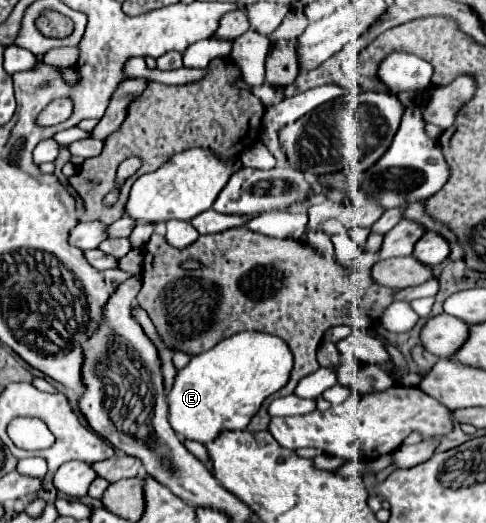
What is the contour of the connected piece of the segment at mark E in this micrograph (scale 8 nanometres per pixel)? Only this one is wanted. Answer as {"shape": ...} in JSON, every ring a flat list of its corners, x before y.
{"shape":[[258,332,234,334,216,344,212,350,192,356,188,366,176,374,174,386,168,392,168,406,170,406,168,422,182,440,196,440,200,444,208,444,228,430,246,430,248,422,258,412,264,398,278,392,288,382,290,370,292,370,292,352,288,350,284,340,274,338,272,334,268,336]]}

